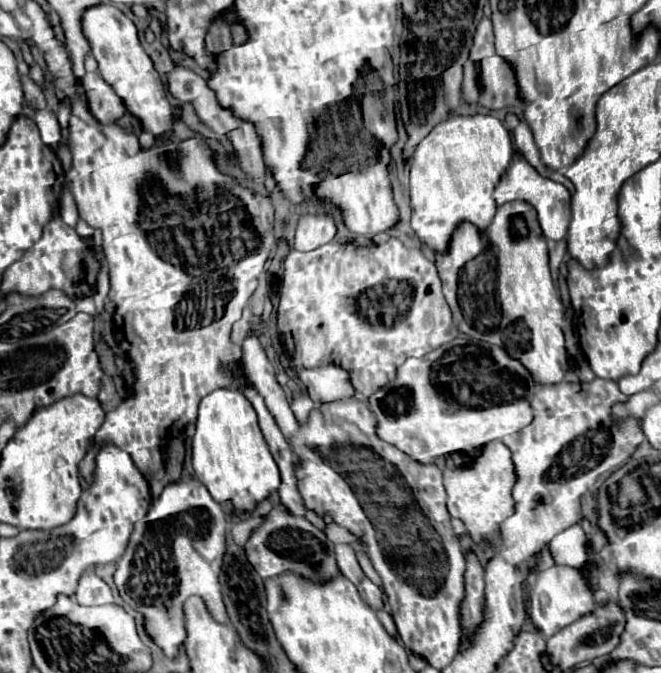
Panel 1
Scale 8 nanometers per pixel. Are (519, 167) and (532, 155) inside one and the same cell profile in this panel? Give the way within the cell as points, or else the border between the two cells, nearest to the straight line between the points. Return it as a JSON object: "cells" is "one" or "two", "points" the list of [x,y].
{"cells":"two","points":[[516,150],[523,154],[541,176],[559,182],[559,184],[564,184],[569,189],[569,192],[571,192],[571,195]]}

